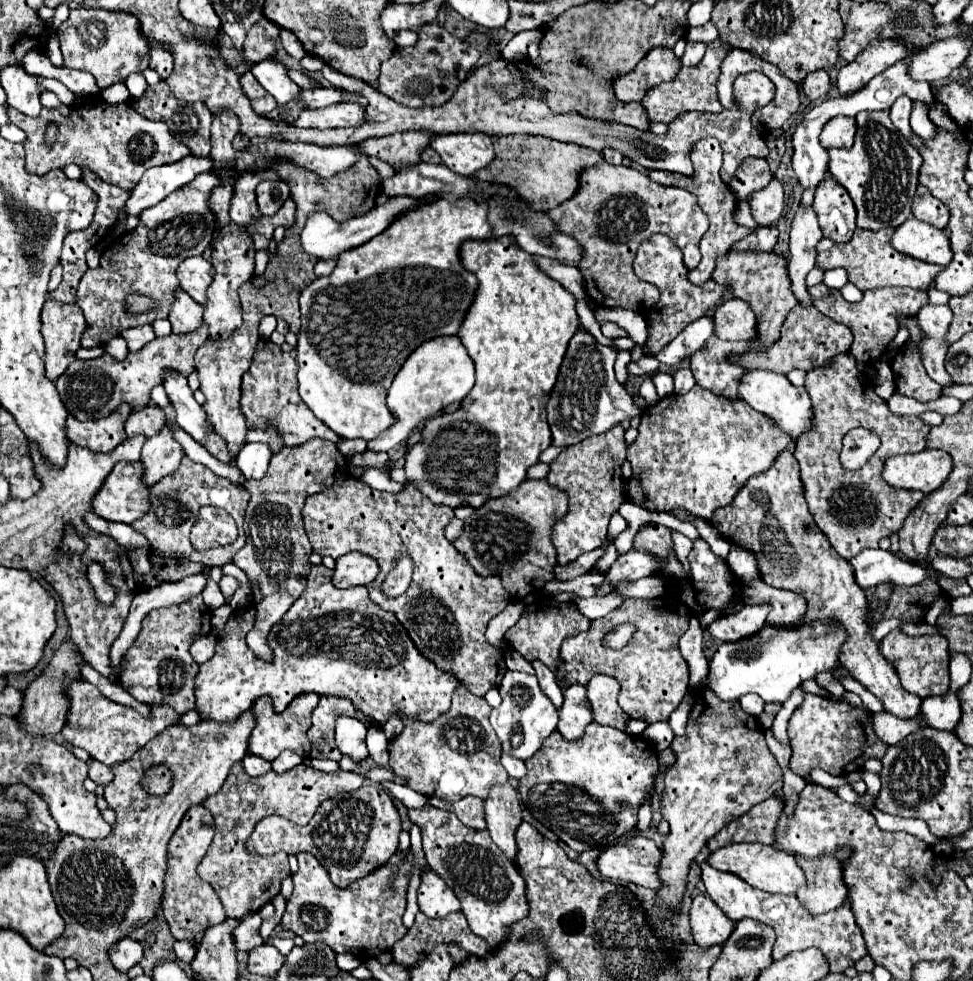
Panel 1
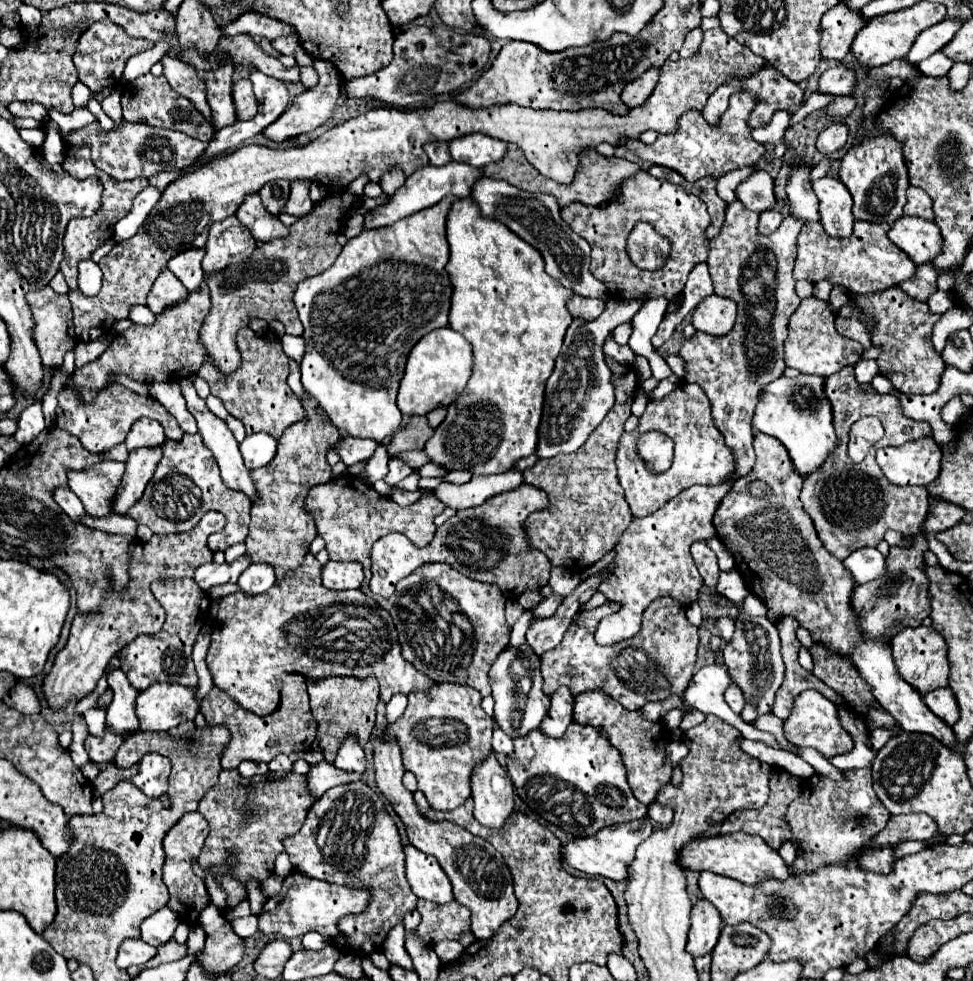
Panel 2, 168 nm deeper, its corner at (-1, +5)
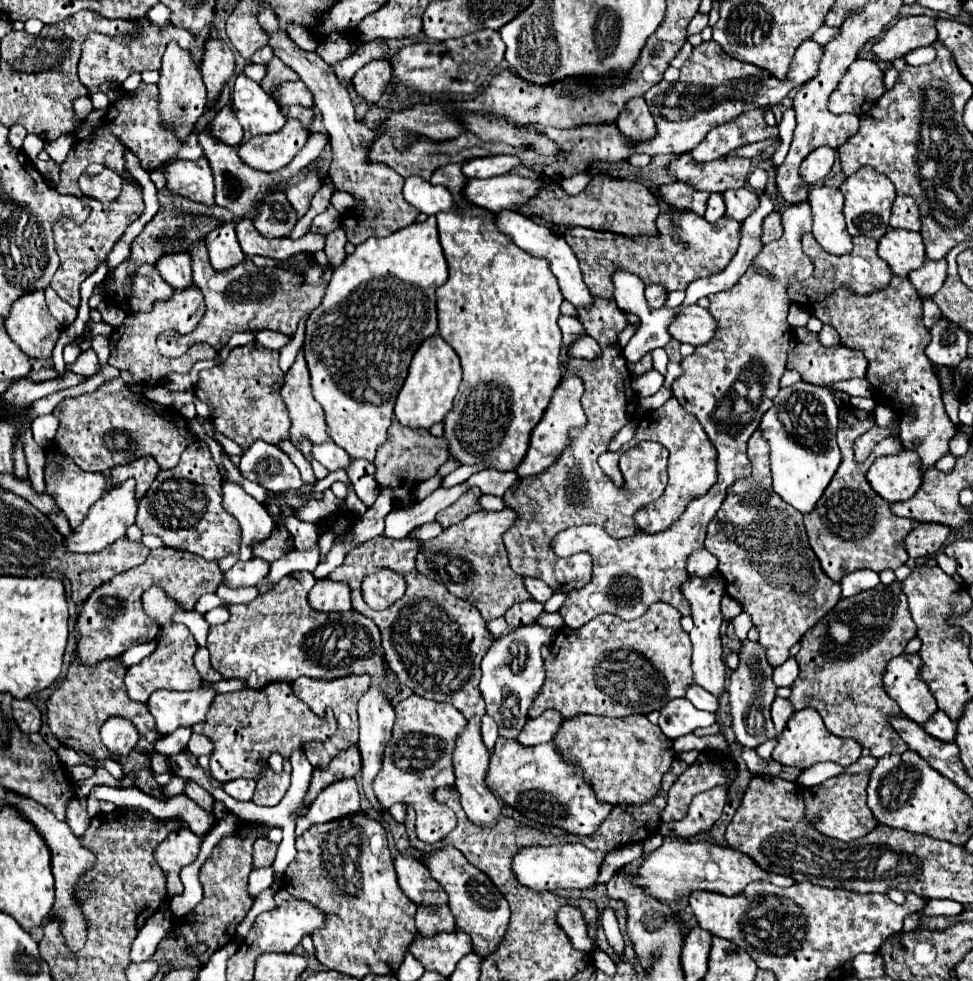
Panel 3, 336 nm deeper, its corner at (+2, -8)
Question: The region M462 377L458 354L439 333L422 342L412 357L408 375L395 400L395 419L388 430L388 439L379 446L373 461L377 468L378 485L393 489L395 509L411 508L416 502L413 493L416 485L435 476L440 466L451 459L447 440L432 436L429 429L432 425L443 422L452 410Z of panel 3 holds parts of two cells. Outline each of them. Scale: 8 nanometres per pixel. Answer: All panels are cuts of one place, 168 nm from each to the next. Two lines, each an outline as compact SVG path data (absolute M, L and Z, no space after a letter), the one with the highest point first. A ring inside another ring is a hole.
M439 333L427 338L412 357L408 375L395 400L395 419L400 421L400 425L415 429L430 429L432 425L443 422L452 410L462 377L460 360L452 345L445 342Z
M394 419L388 430L388 439L377 449L373 461L376 466L376 481L380 487L393 489L393 507L411 508L414 505L413 493L417 484L437 474L444 462L451 459L447 448L447 440L443 437L432 436L429 429L415 429L400 425L400 421Z

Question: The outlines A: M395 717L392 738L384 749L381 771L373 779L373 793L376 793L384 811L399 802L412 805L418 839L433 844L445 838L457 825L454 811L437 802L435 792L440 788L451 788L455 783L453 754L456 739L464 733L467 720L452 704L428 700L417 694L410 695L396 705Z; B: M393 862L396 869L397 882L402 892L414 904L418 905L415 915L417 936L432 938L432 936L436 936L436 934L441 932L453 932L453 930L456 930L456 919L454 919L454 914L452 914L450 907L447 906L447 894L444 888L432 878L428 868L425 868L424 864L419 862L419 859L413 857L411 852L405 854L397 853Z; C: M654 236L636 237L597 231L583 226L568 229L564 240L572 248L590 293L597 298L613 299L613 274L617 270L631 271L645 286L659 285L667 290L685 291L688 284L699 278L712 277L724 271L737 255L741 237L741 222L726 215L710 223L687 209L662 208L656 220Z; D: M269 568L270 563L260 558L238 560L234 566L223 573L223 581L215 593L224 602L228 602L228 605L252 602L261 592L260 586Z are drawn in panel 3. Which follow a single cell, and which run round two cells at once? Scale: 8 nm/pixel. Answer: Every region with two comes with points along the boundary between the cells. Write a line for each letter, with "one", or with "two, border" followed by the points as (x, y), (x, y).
A: one
B: two, border (446, 904), (443, 903), (437, 906), (418, 905)
C: one
D: two, border (221, 582), (230, 587), (259, 586)

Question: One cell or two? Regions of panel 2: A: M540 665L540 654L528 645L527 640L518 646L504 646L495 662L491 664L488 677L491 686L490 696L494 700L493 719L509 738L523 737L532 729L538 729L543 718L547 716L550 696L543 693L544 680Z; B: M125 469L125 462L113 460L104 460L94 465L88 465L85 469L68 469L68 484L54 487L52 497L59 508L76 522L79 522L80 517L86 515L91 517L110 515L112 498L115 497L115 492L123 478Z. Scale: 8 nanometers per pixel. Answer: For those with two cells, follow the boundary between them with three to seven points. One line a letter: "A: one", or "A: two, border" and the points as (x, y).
A: one
B: two, border (68, 485), (68, 488), (80, 500), (83, 511), (86, 514)

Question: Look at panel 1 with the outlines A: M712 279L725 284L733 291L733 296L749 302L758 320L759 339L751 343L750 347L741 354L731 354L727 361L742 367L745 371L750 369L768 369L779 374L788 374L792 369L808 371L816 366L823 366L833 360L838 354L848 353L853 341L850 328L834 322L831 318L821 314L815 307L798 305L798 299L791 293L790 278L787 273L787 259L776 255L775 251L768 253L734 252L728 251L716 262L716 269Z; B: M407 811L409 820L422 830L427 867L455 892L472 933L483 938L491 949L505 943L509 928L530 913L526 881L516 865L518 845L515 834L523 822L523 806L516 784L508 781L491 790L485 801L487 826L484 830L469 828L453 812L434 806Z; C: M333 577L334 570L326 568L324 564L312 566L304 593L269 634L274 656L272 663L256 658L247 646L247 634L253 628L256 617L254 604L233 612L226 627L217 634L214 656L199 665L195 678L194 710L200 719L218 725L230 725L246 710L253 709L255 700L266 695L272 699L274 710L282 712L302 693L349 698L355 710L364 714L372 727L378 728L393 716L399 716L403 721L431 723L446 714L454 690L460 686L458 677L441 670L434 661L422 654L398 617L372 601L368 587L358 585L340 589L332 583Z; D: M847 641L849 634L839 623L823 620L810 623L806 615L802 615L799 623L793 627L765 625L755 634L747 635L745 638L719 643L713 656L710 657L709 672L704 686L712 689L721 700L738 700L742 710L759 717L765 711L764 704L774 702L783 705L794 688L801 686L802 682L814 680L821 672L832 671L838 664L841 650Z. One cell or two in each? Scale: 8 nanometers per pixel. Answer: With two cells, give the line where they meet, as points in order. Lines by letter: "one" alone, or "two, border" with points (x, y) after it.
A: two, border (797, 305), (787, 314), (779, 329), (778, 336), (773, 341), (765, 343), (758, 340)
B: two, border (485, 828), (493, 843), (515, 865)
C: one
D: two, border (738, 700), (742, 695), (750, 692), (756, 693), (765, 703)

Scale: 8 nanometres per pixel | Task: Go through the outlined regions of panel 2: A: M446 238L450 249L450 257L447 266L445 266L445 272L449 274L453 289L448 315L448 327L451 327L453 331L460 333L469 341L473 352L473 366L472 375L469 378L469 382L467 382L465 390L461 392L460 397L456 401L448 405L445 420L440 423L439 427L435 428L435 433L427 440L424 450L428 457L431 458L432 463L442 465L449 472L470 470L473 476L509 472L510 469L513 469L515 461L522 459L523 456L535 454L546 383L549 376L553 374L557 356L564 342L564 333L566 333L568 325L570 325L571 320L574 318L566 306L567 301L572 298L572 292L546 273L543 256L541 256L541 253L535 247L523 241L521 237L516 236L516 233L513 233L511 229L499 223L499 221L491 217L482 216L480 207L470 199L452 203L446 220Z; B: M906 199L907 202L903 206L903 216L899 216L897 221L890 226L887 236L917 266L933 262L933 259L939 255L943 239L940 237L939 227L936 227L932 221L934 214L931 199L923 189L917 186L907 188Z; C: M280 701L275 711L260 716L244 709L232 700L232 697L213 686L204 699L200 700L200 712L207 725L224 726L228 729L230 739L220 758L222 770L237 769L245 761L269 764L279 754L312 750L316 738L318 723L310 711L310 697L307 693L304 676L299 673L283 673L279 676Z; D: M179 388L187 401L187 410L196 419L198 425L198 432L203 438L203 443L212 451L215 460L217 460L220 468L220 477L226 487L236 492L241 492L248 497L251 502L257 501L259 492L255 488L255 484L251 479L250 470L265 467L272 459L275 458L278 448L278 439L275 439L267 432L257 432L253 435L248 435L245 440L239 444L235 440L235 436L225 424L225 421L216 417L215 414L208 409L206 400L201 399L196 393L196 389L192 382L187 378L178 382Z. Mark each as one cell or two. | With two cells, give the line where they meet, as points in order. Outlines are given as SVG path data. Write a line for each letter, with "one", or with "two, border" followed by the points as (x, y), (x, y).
A: one
B: two, border (903, 215), (916, 215), (931, 220)
C: one
D: two, border (240, 444), (238, 448), (243, 464), (249, 470)

